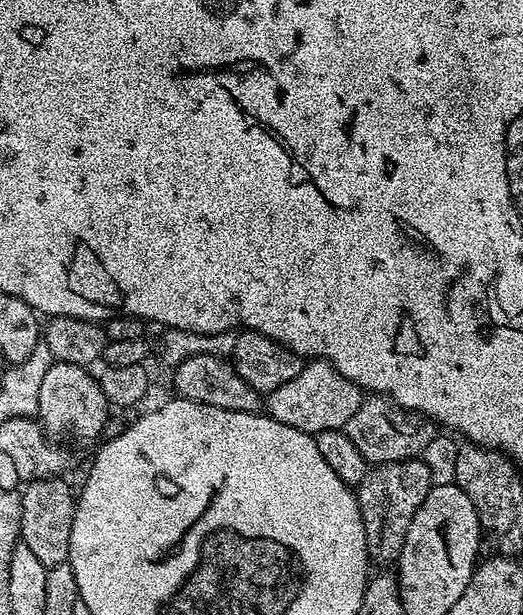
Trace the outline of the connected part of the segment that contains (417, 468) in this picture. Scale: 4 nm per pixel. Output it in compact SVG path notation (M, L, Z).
M413 457L399 462L376 464L370 467L363 482L356 485L365 540L368 542L370 557L376 563L391 564L401 555L411 518L432 488L431 470L423 461L424 459Z

